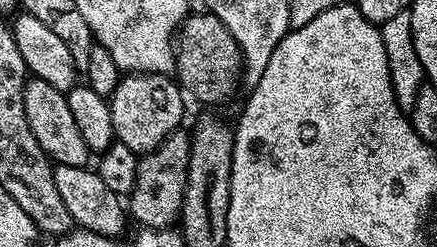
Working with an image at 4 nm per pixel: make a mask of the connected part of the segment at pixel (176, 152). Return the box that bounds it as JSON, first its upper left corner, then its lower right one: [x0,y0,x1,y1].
[129,128,191,230]

